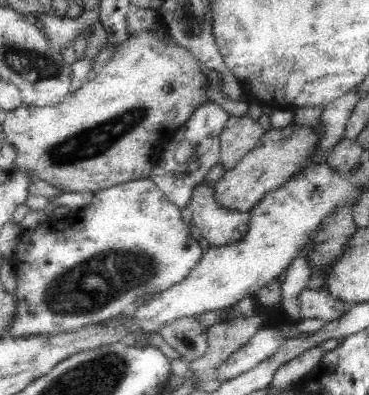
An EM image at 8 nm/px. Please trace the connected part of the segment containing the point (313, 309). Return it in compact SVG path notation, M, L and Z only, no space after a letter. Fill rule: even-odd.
M305 289L299 293L299 308L304 319L323 319L329 323L341 317L353 305L333 298L329 290Z

